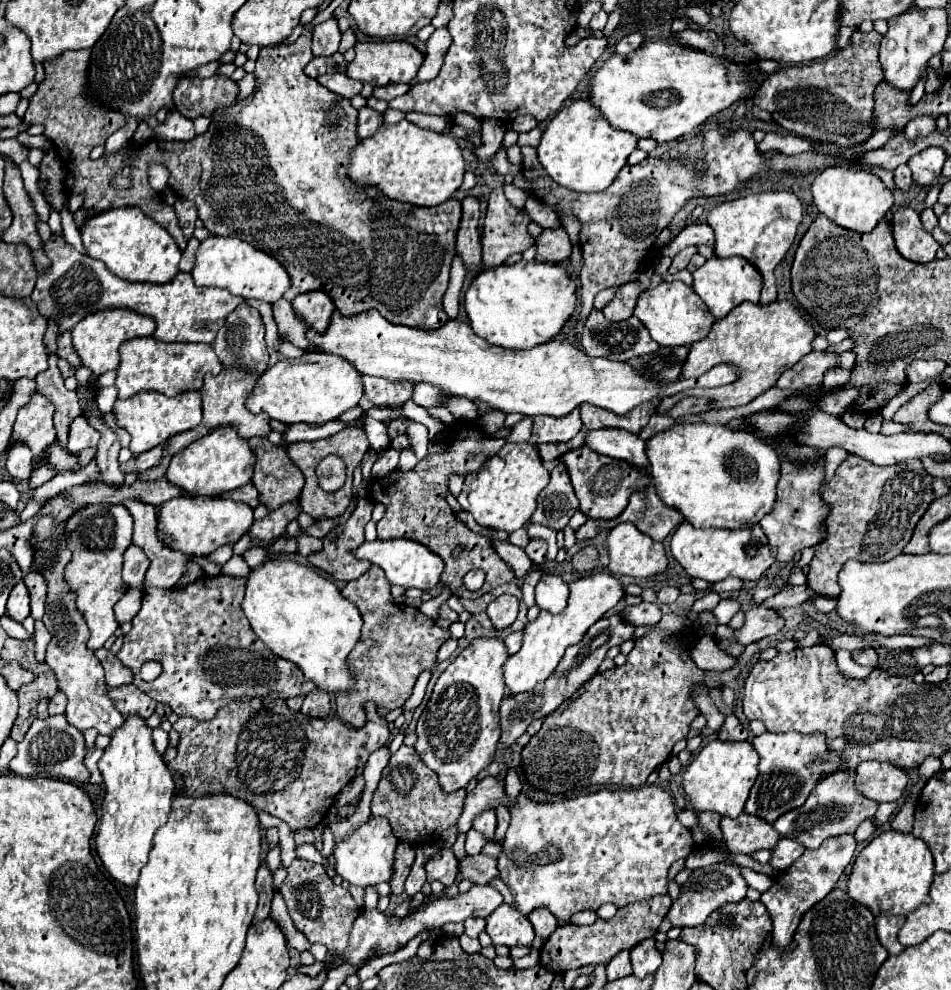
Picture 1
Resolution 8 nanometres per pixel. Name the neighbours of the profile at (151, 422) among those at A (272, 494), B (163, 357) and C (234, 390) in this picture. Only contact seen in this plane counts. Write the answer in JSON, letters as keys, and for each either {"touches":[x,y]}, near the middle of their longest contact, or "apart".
{"A":"apart","B":{"touches":[159,391]},"C":{"touches":[195,426]}}

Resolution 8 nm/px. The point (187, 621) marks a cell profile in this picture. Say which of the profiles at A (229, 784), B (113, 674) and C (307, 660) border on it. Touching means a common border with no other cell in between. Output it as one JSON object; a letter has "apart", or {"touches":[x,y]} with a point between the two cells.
{"A":{"touches":[230,701]},"B":{"touches":[126,667]},"C":{"touches":[266,645]}}

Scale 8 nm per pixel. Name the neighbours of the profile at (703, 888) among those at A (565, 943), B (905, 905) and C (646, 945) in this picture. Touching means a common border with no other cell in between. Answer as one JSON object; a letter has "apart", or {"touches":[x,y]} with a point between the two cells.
{"A":{"touches":[668,909]},"B":"apart","C":"apart"}

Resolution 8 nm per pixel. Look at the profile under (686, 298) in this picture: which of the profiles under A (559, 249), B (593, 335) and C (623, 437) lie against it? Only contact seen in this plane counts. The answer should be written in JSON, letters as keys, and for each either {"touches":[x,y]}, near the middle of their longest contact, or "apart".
{"A":"apart","B":{"touches":[647,330]},"C":"apart"}

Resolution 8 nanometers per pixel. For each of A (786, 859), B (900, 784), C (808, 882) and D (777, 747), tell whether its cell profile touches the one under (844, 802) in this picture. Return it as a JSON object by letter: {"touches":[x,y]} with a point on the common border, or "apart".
{"A":{"touches":[795,841]},"B":{"touches":[860,793]},"C":{"touches":[827,838]},"D":{"touches":[807,796]}}

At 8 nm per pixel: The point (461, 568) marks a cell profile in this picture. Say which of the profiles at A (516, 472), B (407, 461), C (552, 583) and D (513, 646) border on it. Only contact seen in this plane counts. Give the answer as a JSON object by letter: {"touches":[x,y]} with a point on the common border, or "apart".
{"A":{"touches":[486,461]},"B":{"touches":[408,469]},"C":"apart","D":"apart"}

